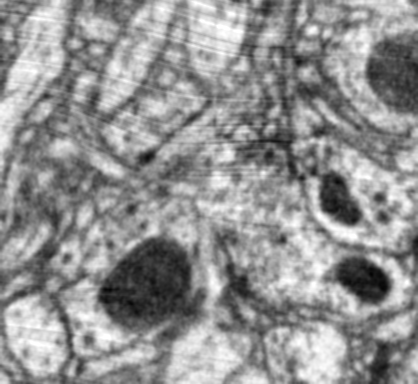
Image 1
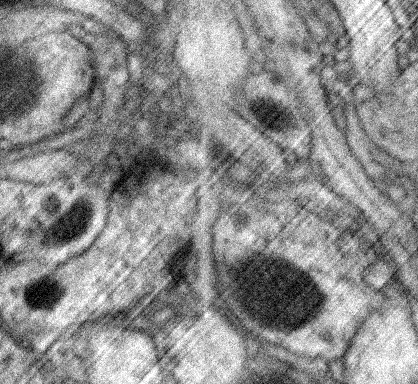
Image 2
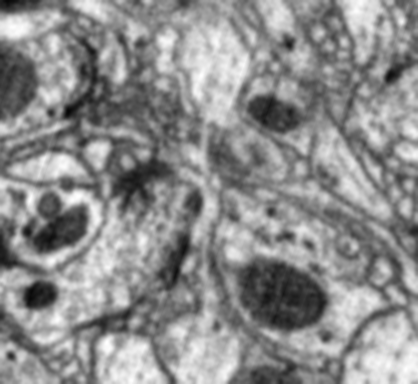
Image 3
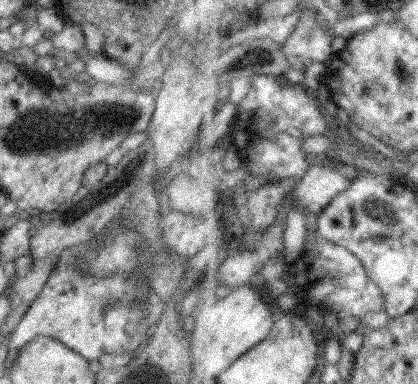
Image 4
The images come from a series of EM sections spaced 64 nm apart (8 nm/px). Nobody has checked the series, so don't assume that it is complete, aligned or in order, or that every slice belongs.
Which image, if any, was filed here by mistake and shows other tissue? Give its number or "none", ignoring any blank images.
none

